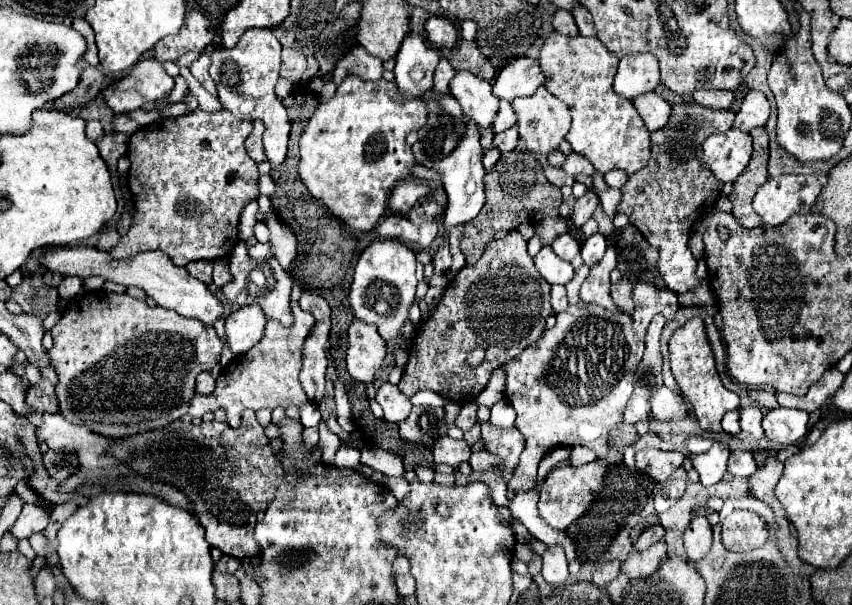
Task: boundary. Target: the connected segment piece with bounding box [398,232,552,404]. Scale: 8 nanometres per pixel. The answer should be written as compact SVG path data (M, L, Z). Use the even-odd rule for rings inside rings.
M508 232L506 238L494 240L480 262L476 266L464 266L454 280L448 284L440 304L432 312L432 316L420 326L416 332L414 344L410 348L410 358L404 368L404 376L398 384L398 390L404 396L414 396L418 390L432 390L440 394L442 398L456 402L456 404L466 404L472 402L488 384L490 374L508 362L508 358L516 358L520 350L526 346L534 344L546 326L546 318L552 314L550 306L550 284L540 276L540 272L534 266L534 260L530 258L526 250L526 240L518 232ZM484 348L486 356L480 366L472 368L466 358L472 350Z

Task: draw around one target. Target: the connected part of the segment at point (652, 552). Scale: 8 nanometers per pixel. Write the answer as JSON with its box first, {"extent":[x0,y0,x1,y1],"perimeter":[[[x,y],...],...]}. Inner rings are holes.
{"extent":[622,542,666,578],"perimeter":[[[656,542],[644,552],[630,552],[622,562],[622,572],[628,578],[648,578],[654,574],[666,556],[666,542]]]}

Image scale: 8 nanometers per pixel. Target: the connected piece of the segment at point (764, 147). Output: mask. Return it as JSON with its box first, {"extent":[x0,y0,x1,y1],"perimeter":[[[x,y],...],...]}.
{"extent":[730,128,768,228],"perimeter":[[[756,128],[750,132],[754,140],[754,154],[750,164],[744,168],[744,172],[736,178],[734,190],[730,192],[730,202],[734,204],[732,214],[734,218],[746,226],[756,228],[760,226],[762,218],[752,208],[752,198],[756,190],[768,180],[768,132],[764,128]]]}

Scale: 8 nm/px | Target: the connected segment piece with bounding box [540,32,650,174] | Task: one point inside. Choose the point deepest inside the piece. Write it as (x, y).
(606, 129)

